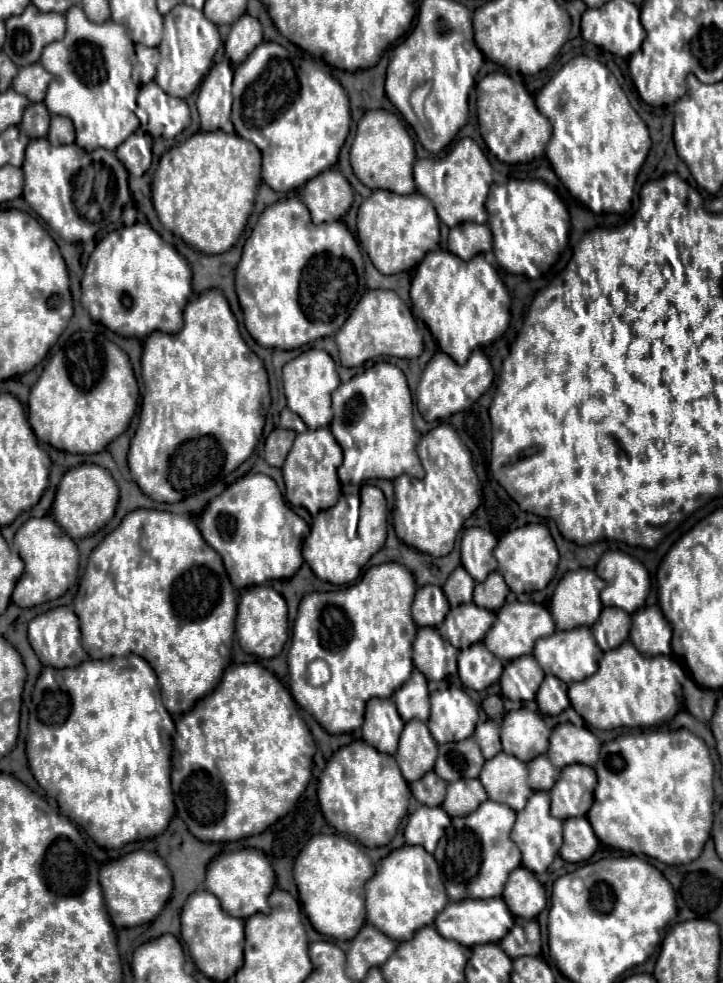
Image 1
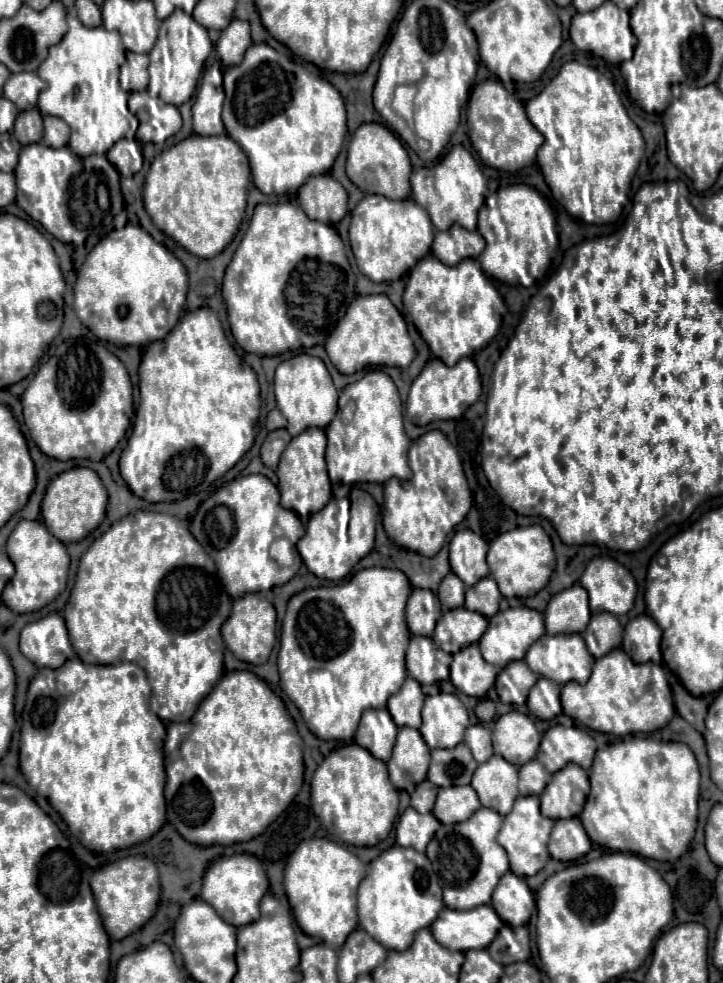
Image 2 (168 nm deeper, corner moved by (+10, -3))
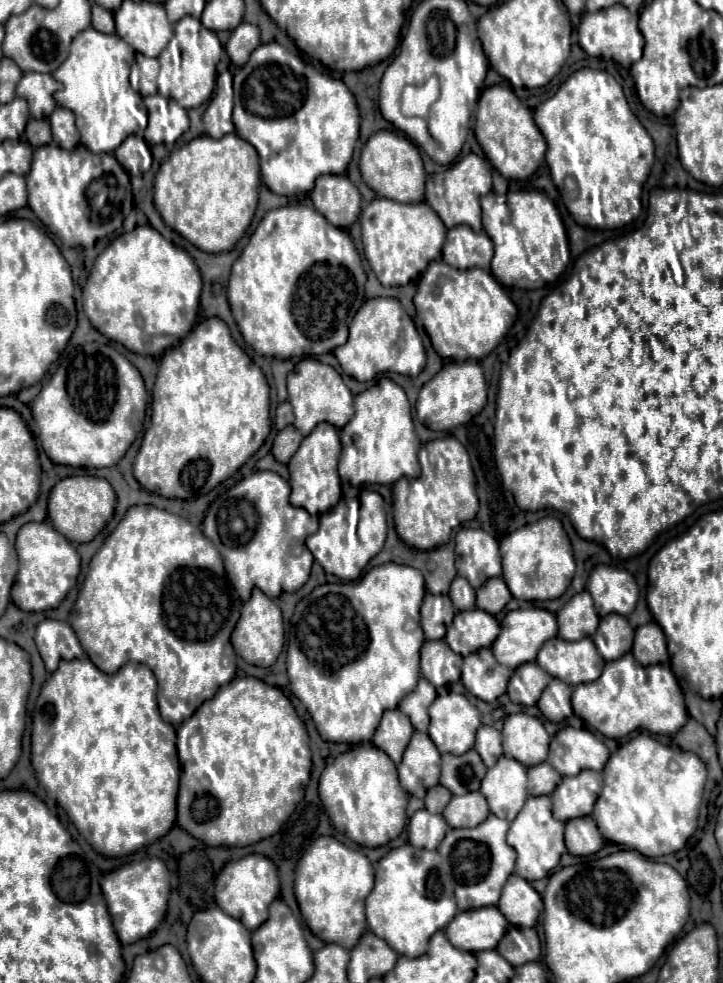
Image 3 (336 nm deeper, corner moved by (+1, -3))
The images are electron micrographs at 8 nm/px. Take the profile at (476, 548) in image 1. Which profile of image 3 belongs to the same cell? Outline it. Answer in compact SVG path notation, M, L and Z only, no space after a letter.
M461 528L455 536L455 568L473 588L493 576L501 576L497 540L481 528Z

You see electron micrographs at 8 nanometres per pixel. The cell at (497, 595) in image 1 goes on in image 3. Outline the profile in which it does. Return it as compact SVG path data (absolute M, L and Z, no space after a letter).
M489 578L479 590L477 590L477 608L497 614L505 608L505 604L511 600L511 592L503 578Z

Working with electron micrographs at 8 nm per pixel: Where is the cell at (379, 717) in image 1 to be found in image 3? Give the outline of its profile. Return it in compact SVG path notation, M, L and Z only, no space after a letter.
M395 708L385 712L385 716L381 718L381 724L373 734L373 744L379 750L383 750L395 764L399 764L411 734L413 734L413 726L409 724L409 718Z

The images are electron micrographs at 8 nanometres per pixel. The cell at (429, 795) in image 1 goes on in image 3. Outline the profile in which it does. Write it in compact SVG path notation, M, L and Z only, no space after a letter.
M437 784L437 786L429 788L429 792L427 792L427 796L425 796L425 808L427 808L429 812L433 812L433 814L441 814L441 812L445 810L445 804L449 804L451 796L453 796L453 794L451 794L445 786Z

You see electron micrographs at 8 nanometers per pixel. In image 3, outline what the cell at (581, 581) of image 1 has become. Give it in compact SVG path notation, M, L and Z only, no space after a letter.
M589 592L575 594L559 612L557 612L557 624L559 624L559 638L563 640L581 640L585 636L593 636L599 624L599 616L593 606L593 598Z

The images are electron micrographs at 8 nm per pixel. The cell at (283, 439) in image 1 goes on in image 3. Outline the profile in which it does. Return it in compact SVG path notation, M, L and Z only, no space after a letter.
M295 426L283 428L283 430L277 434L275 442L273 442L273 450L271 450L271 452L273 452L275 460L281 462L281 464L287 464L289 458L293 456L293 452L299 448L301 440L303 440L303 436L301 436L301 432L297 432Z

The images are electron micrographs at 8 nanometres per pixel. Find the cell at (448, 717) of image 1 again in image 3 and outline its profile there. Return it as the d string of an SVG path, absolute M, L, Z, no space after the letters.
M449 692L437 696L429 706L429 736L439 752L467 752L475 744L475 730L481 726L479 710L463 696Z

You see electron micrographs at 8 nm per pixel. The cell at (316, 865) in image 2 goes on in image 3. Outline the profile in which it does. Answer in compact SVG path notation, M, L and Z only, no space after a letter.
M319 836L305 850L301 860L297 862L297 868L295 868L295 896L297 896L299 908L301 908L301 916L303 916L305 924L311 928L311 932L317 938L321 938L323 942L341 944L347 950L351 950L357 944L357 940L361 938L361 934L367 928L363 902L365 902L365 896L371 890L373 890L373 864L367 860L365 854L347 848L345 844L337 842L331 836Z

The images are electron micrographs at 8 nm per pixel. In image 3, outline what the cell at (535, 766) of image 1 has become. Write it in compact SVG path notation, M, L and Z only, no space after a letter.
M547 762L535 764L527 771L527 798L529 796L541 796L551 794L553 788L561 782L561 774Z

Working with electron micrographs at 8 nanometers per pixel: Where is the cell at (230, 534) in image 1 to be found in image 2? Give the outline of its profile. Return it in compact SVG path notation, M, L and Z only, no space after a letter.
M262 474L238 476L204 500L190 522L190 532L214 558L218 578L232 598L240 598L246 592L282 586L296 576L302 565L297 550L296 561L291 566L276 564L268 554L274 538L286 534L292 542L296 542L304 536L304 526L292 510L284 510L280 506L278 488Z

